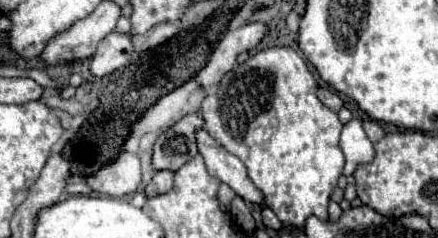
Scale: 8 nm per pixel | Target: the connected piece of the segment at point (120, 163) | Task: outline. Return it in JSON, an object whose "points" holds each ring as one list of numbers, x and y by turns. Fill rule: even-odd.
{"points":[[121,153,111,165,105,165,97,175,85,179,95,193,109,197,125,197,141,185,141,161,137,155]]}

